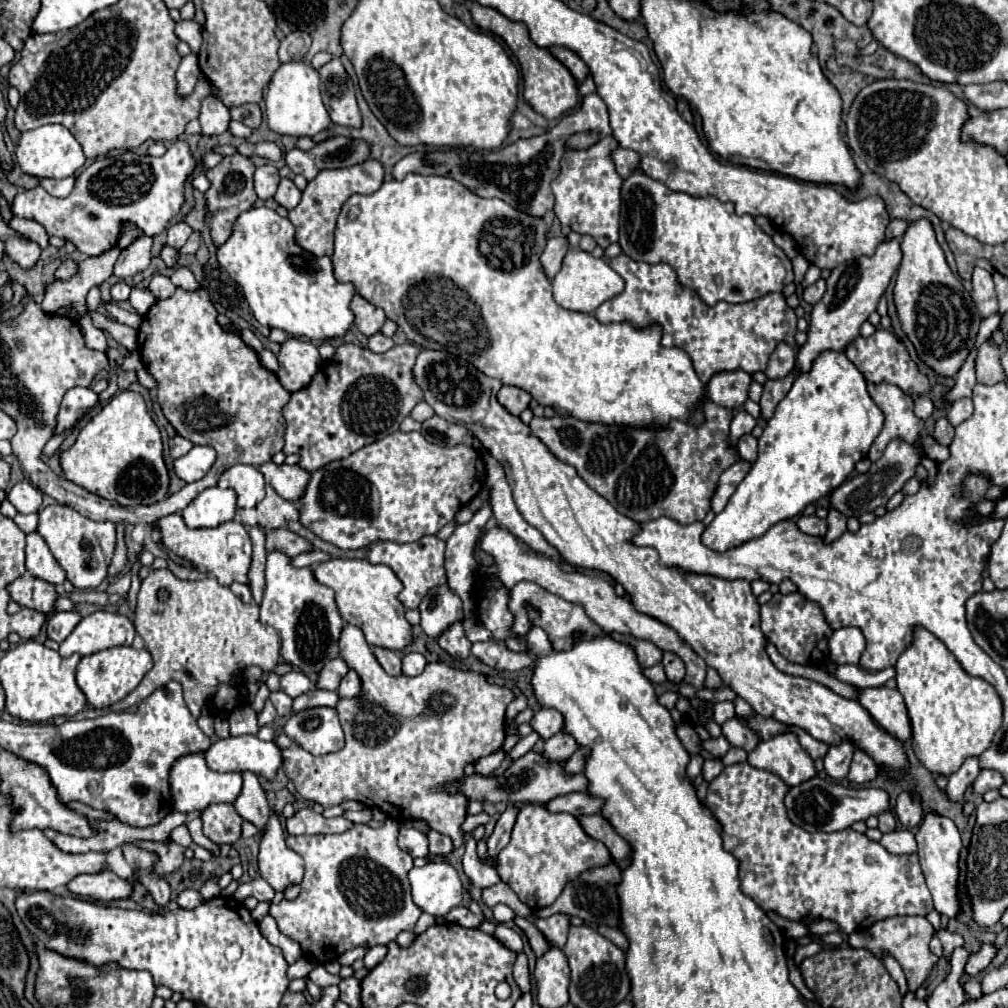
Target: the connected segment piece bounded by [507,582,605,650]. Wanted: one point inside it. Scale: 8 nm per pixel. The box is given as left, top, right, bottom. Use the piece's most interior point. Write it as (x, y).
(565, 623)

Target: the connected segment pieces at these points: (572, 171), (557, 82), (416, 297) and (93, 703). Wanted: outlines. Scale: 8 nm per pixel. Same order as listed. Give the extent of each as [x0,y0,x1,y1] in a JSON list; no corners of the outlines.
[[551,136,623,248],[471,2,579,118],[333,174,705,430],[77,646,153,708]]

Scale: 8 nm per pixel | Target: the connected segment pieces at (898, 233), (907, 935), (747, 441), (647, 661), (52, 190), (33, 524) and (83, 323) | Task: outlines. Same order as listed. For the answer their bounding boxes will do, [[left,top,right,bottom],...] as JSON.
[[885,220,909,240],[849,916,939,992],[737,434,757,462],[609,632,663,668],[39,176,75,198],[14,513,38,534],[79,316,107,352]]

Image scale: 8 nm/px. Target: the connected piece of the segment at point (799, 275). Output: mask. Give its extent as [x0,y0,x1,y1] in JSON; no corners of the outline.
[791,254,809,284]

